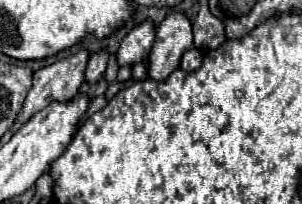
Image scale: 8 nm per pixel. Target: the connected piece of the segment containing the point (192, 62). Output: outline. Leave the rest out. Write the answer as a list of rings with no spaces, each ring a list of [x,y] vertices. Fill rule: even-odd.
[[[191,48],[191,50],[187,50],[187,52],[183,54],[183,58],[181,58],[181,70],[193,72],[193,70],[197,70],[197,68],[201,66],[201,60],[203,60],[201,52],[199,52],[197,48]]]

